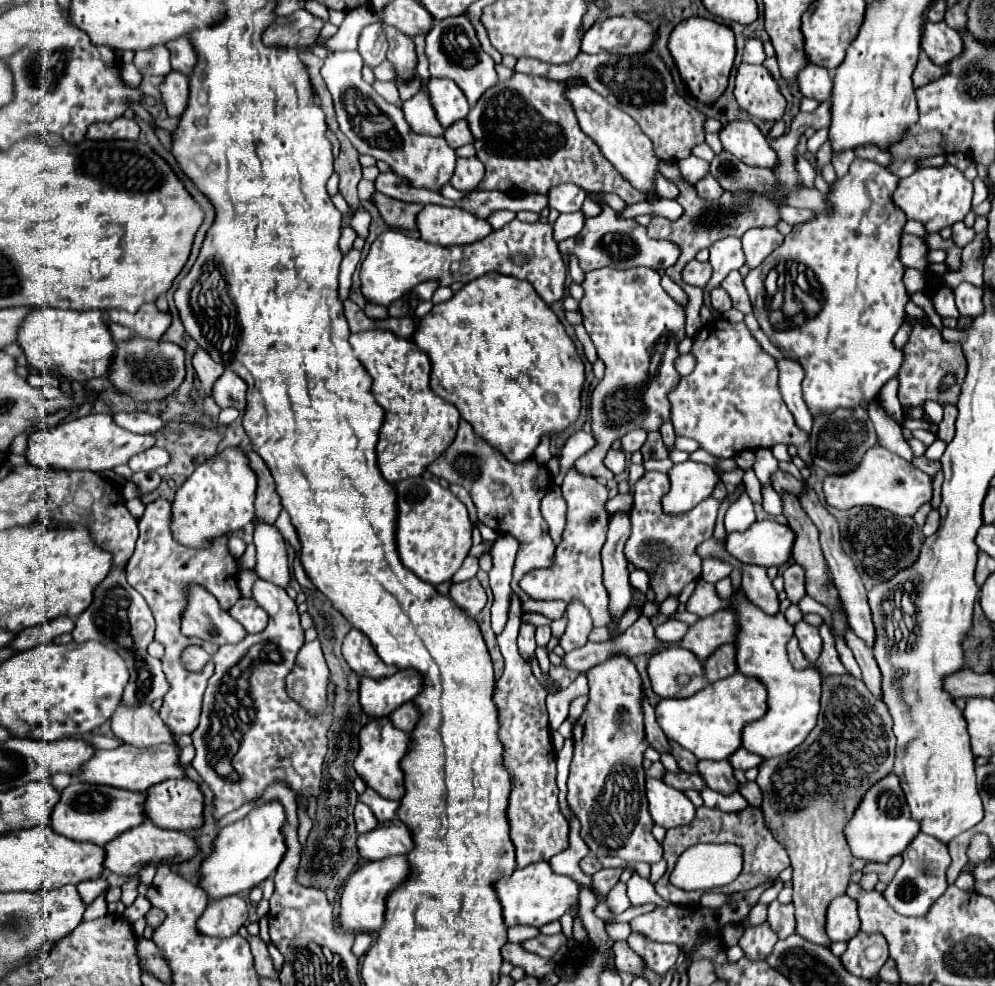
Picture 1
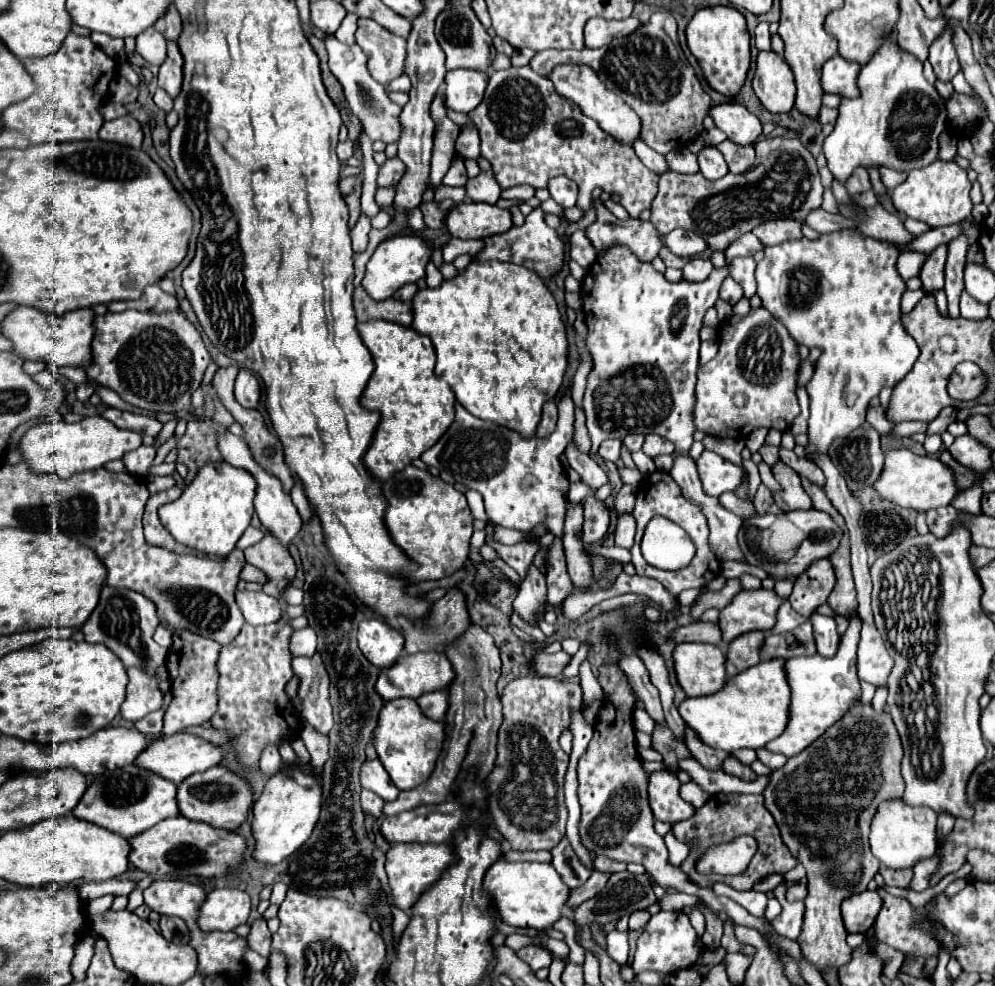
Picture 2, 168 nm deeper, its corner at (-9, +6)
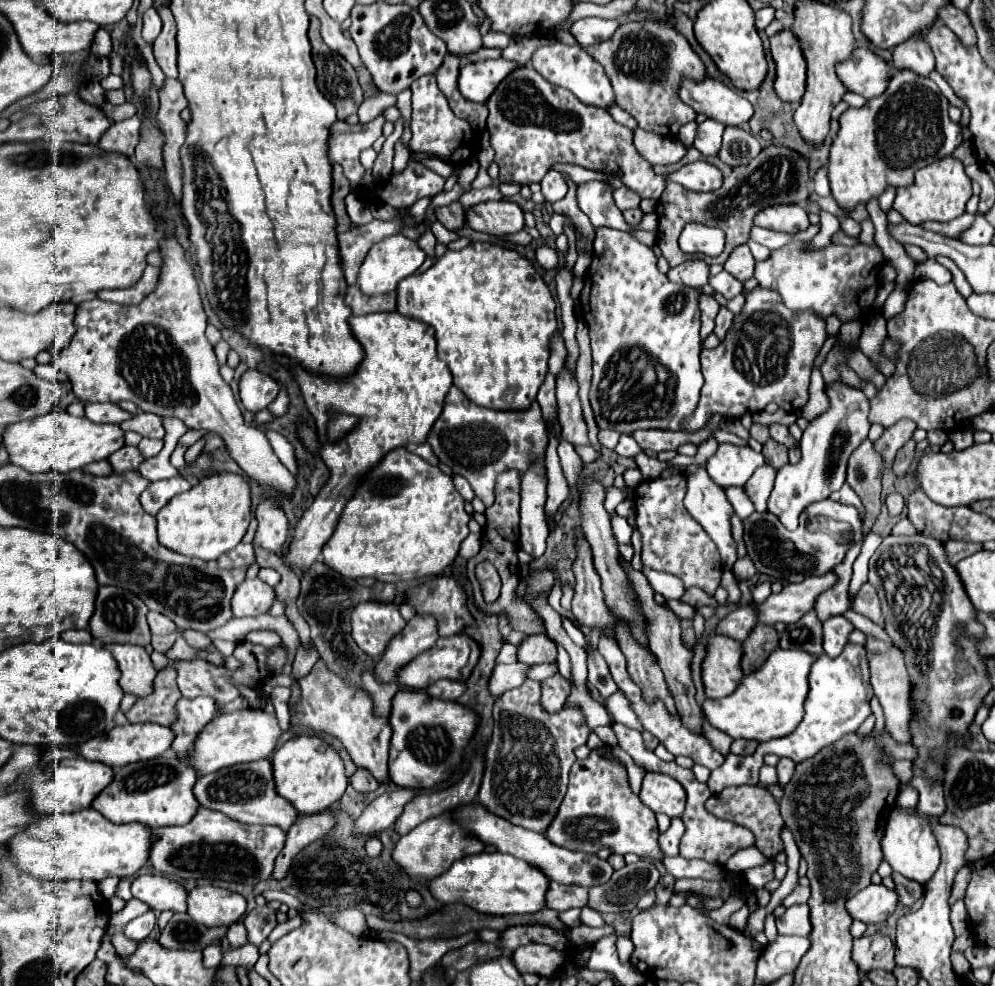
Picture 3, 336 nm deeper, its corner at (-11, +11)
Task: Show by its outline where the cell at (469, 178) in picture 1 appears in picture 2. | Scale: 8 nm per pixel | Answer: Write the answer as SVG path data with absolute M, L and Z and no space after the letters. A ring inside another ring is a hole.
M481 171L477 177L471 177L465 183L467 199L471 201L483 201L483 203L495 203L501 195L501 187L493 177L493 171Z

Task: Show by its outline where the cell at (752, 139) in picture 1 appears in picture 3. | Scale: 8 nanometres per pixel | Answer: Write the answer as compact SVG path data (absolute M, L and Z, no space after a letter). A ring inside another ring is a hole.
M705 76L701 82L683 78L677 94L695 112L703 112L727 126L741 126L753 116L751 102L717 78Z

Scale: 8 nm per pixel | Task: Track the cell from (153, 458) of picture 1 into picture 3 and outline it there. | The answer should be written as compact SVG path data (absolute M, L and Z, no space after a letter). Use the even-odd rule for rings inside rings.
M123 446L121 450L113 452L113 456L109 456L109 464L111 464L113 474L125 474L125 472L137 470L137 466L141 462L143 462L143 456L137 446Z

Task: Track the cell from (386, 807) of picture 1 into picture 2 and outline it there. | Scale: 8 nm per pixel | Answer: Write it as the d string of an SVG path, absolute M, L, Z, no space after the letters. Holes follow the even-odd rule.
M363 761L361 767L361 787L377 793L383 801L395 801L399 797L399 789L391 783L387 771L383 769L381 761Z

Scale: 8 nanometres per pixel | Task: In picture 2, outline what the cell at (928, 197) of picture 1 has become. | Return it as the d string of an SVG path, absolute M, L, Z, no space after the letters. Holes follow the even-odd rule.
M937 159L927 167L913 169L909 177L891 191L893 207L913 219L919 219L927 223L929 227L943 227L943 225L955 225L971 217L971 181L967 179L967 171L961 169L955 161L943 161Z

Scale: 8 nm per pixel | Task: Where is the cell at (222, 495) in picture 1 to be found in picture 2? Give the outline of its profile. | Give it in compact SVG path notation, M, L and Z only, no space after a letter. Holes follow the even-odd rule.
M221 461L219 469L215 471L215 463L207 463L199 469L197 477L183 489L183 495L177 501L167 503L159 509L159 517L163 525L169 523L167 529L175 537L175 541L203 553L229 555L251 523L255 511L255 495L257 481L249 471L237 469L227 461Z

